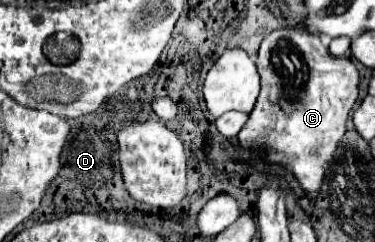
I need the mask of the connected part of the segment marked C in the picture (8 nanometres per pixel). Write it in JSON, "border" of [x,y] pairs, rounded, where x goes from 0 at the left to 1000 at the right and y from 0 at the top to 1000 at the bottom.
{"border":[[[752,112],[725,128],[693,186],[683,269],[699,318],[699,368],[667,467],[667,492],[635,550],[635,574],[651,607],[704,607],[709,657],[720,674],[773,682],[795,756],[821,806],[837,814],[853,789],[864,715],[923,541],[928,467],[955,409],[955,285],[933,244],[923,252],[912,236],[880,227],[875,202],[859,186],[853,153],[837,136],[816,136],[811,112]]]}

